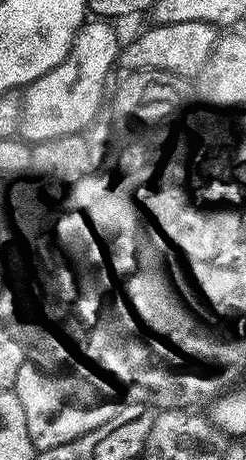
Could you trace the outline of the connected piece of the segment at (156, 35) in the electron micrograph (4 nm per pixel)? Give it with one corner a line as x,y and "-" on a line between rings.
192,21
191,23
167,23
159,25
150,24
150,29
145,29
129,46
122,48
119,53
119,65
122,70
132,71
134,69
158,69
159,71
167,71
174,73
180,77
196,78
200,74
201,68
207,63
207,59
211,55
213,48
217,46
219,33
214,26
207,23
199,23

